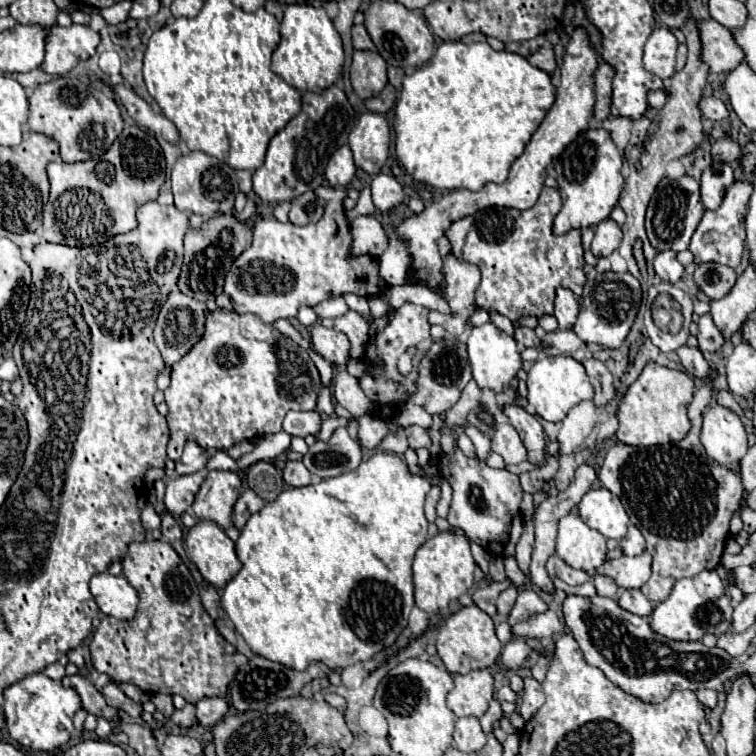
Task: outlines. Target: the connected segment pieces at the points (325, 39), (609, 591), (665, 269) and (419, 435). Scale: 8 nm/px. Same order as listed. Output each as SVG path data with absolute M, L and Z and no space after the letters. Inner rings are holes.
M311 5L285 7L285 17L281 21L281 41L273 51L273 73L277 73L285 83L301 93L321 93L337 83L343 73L343 61L345 53L341 37L327 17L325 9L315 9Z
M597 573L597 575L593 577L593 581L595 581L595 587L597 587L597 595L615 597L617 591L619 591L617 583L615 583L615 581L609 581L609 577L605 577L605 575L601 575L601 573Z
M671 249L657 253L653 267L655 267L655 273L669 283L677 283L685 273L685 267L677 261L677 253L673 253Z
M413 425L413 427L405 427L405 433L407 433L407 439L409 439L409 447L413 451L417 451L421 447L427 447L427 449L431 447L431 439L427 435L427 429Z

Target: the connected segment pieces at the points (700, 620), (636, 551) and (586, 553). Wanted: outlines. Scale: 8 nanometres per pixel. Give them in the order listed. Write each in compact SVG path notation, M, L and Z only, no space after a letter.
M701 571L691 579L681 579L673 585L669 597L655 605L649 615L649 625L655 633L673 639L673 641L699 641L705 633L721 635L729 629L733 607L723 593L725 583L717 577L715 571Z
M629 525L627 535L621 539L621 549L625 555L641 555L645 551L645 537L635 525Z
M565 515L559 521L559 535L557 535L557 555L575 569L595 571L603 565L607 547L605 537L585 525L579 515Z

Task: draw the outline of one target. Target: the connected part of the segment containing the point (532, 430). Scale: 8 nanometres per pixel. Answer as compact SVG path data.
M505 407L503 413L507 415L509 423L517 429L525 449L527 449L527 461L533 465L541 465L547 457L547 435L543 431L543 425L537 417L529 415L523 407Z

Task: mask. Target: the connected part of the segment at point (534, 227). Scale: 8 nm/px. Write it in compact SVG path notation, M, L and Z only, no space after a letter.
M543 187L539 201L527 211L489 207L459 219L449 227L447 237L451 241L451 253L459 261L473 263L481 269L483 279L475 293L479 309L497 311L515 321L521 315L551 315L557 287L569 287L577 297L581 297L585 285L581 231L573 229L555 237L551 229L553 217L559 209L559 191Z

